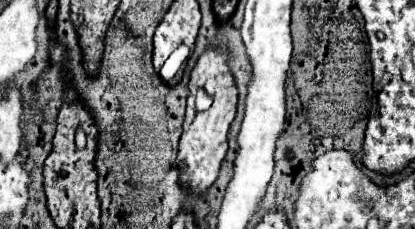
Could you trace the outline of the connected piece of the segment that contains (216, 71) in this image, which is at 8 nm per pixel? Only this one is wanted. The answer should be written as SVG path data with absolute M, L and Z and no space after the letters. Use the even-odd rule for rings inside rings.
M208 49L200 55L192 75L190 75L190 97L188 97L188 109L186 109L186 119L184 119L184 131L180 137L180 151L178 157L188 163L186 173L182 175L182 189L188 191L190 195L204 195L210 185L216 181L220 165L226 157L228 151L228 127L236 115L236 99L238 91L234 85L234 77L226 65L228 55L216 49ZM198 89L206 89L214 103L210 109L198 113L194 107L194 99Z

